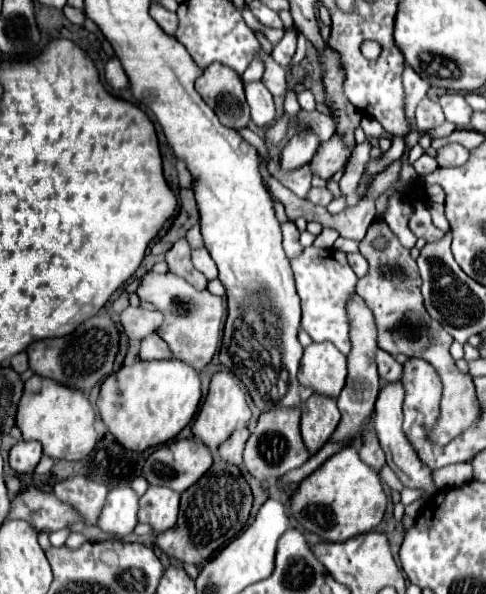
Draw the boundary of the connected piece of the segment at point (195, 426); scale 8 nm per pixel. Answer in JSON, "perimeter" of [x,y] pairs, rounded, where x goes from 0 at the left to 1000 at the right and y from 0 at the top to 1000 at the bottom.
{"perimeter":[[[444,628],[432,641],[428,665],[395,712],[395,729],[420,749],[428,749],[436,759],[444,759],[449,749],[461,746],[490,719],[510,715],[514,702],[519,702],[519,692],[506,678],[506,662],[502,662],[502,652],[494,648],[494,641],[477,628]]]}

